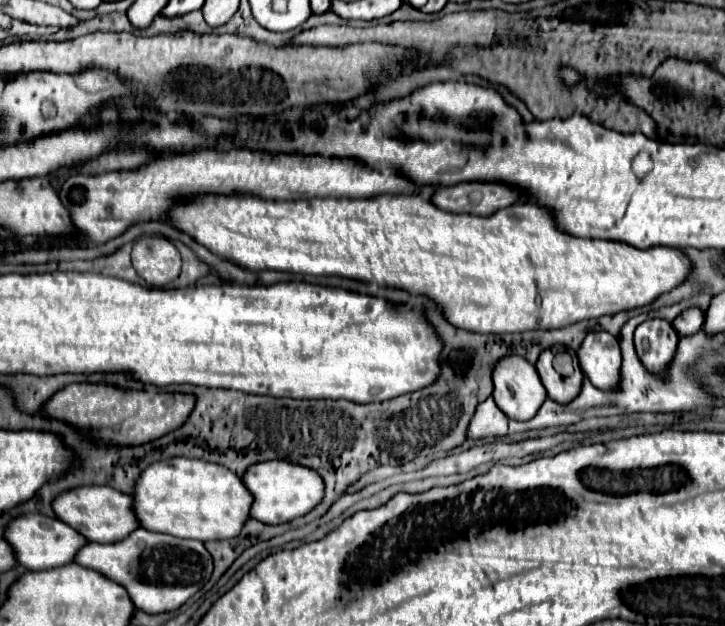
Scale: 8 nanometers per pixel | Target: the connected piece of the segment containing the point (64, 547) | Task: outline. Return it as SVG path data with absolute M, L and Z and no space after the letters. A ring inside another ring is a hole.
M38 512L20 514L12 522L8 522L4 528L4 540L8 540L16 562L26 570L46 570L70 564L72 556L76 556L76 548L80 548L80 544L86 544L84 536L80 536L74 528Z

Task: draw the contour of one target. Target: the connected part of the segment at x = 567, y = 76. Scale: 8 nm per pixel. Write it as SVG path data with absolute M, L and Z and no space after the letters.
M562 66L560 68L560 80L564 82L564 84L574 84L576 86L576 82L580 82L580 78L582 78L582 74L578 72L578 70L574 70L574 68L570 68L570 66Z

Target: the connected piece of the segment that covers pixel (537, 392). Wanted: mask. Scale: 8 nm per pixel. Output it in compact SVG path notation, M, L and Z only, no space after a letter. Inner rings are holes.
M504 356L500 358L496 364L494 364L496 374L492 370L492 382L494 382L494 392L492 392L492 398L496 402L496 406L512 420L530 420L538 408L542 406L542 402L546 400L546 390L538 378L538 372L534 368L534 364L530 364L528 360L524 360L524 356Z

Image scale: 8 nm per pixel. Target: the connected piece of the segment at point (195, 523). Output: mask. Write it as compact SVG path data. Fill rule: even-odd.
M168 458L150 464L144 468L134 484L134 514L140 528L150 532L162 532L176 538L192 538L192 540L226 540L240 534L244 522L248 520L248 506L252 504L250 492L244 488L240 476L228 472L228 468L220 464L212 464L198 458Z

